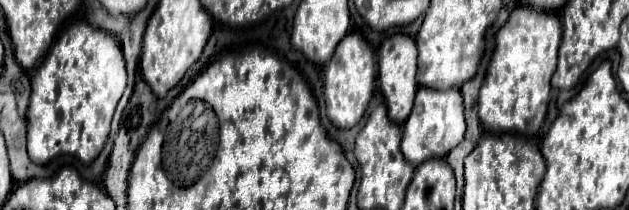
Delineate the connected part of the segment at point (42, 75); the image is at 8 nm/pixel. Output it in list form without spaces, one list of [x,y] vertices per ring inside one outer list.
[[[85,20],[69,24],[31,78],[31,116],[27,110],[31,160],[47,164],[55,156],[71,154],[85,164],[93,162],[109,136],[111,118],[125,84],[125,58],[115,36]]]

